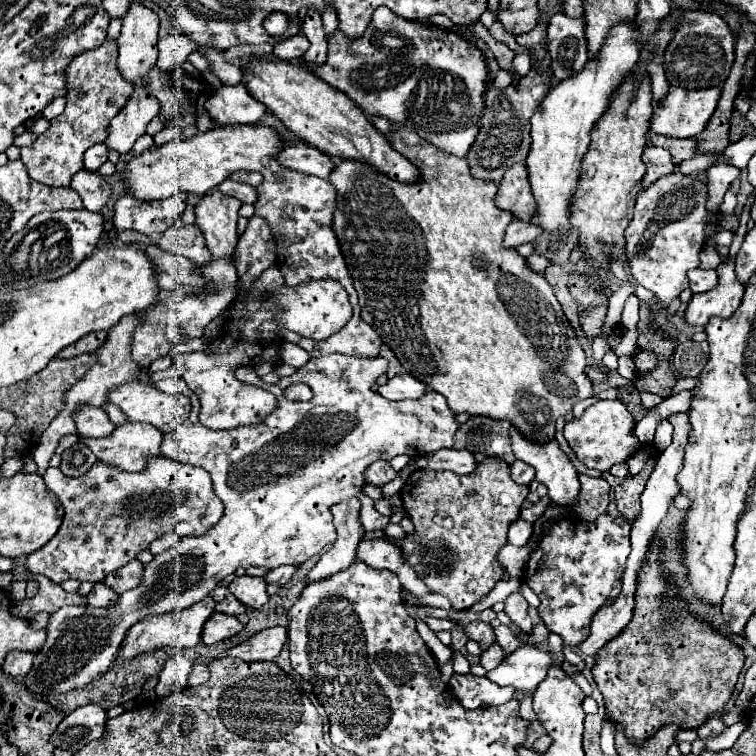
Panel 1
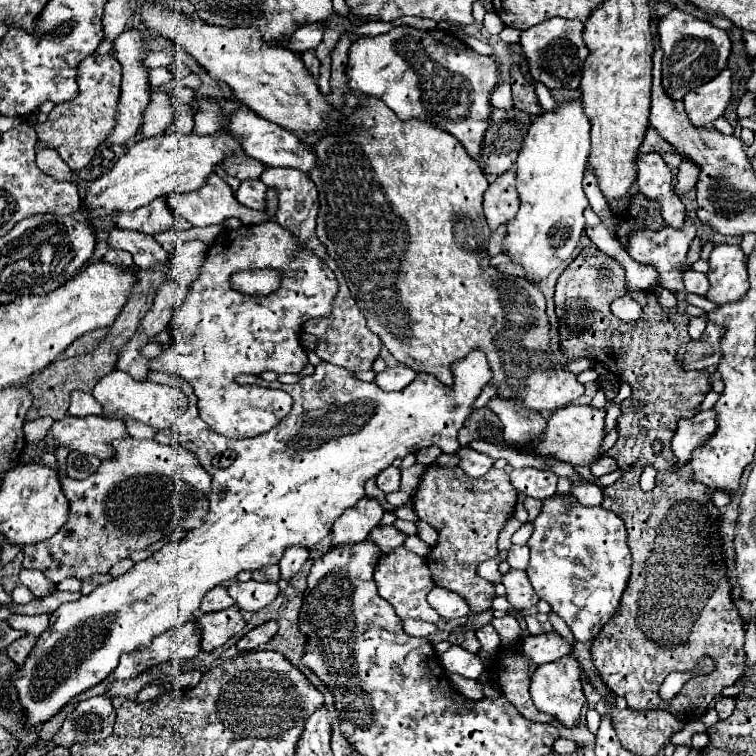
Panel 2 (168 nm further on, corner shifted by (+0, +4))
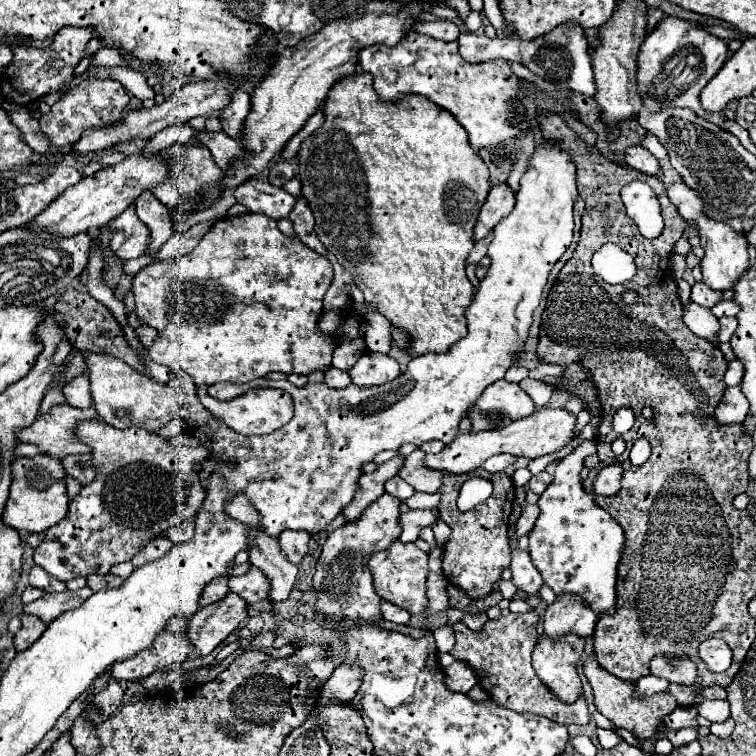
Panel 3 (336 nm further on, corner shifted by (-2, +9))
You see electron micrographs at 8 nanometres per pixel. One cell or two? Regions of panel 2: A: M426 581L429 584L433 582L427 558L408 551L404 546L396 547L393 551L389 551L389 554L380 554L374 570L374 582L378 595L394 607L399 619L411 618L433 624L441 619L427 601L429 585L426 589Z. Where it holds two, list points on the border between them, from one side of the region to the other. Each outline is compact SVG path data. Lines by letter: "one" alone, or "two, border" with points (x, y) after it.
A: one

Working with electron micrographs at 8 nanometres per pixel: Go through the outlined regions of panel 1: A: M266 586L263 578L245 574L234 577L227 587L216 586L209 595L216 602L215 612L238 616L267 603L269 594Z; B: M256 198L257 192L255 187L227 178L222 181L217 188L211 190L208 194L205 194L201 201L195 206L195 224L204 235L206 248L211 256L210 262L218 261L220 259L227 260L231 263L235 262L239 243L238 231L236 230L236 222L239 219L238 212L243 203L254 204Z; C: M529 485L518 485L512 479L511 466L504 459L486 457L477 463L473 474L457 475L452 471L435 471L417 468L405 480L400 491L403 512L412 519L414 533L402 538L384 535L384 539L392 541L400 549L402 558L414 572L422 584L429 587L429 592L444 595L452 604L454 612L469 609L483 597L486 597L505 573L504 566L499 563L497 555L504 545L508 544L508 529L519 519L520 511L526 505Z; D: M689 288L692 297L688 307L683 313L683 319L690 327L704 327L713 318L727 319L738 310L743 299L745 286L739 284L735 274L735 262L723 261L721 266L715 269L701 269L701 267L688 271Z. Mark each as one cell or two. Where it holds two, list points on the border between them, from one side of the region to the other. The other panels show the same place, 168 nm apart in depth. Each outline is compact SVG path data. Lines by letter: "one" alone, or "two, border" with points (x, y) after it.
A: two, border (226, 588), (238, 599), (249, 609)
B: two, border (216, 189), (224, 194), (239, 198), (243, 202)
C: one
D: two, border (717, 268), (718, 280), (712, 288), (692, 294)

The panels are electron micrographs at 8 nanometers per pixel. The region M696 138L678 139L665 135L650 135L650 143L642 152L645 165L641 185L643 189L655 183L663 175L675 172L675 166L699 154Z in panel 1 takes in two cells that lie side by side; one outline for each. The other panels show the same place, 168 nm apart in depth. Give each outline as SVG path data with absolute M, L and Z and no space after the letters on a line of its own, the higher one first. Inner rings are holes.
M650 135L650 144L651 146L667 149L667 151L670 152L674 166L677 166L687 159L692 159L692 157L694 158L699 154L698 149L696 149L698 145L696 138L678 139L675 137L665 137L665 135Z
M650 143L642 152L642 161L645 165L644 176L642 176L641 185L643 189L655 183L663 175L675 172L675 166L671 159L670 152L662 147L651 146Z

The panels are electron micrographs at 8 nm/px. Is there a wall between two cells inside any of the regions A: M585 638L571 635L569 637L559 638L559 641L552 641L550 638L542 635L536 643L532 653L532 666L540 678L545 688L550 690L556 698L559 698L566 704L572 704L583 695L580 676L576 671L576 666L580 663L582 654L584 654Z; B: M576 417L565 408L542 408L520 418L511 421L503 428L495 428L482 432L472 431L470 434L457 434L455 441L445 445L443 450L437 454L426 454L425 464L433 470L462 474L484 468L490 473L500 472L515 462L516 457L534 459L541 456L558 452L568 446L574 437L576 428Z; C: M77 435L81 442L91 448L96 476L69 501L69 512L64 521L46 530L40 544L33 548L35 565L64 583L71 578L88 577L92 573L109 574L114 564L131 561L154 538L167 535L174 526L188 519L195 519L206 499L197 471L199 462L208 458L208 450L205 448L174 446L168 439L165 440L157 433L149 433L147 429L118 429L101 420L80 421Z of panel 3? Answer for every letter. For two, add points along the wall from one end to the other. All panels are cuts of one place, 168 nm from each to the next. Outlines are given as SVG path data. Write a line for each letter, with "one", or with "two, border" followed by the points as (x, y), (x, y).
A: one
B: two, border (515, 457), (511, 453), (506, 452), (494, 454), (481, 466)
C: one

